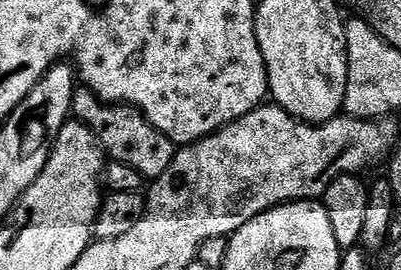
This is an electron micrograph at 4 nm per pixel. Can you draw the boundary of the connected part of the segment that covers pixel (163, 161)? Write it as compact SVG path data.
M79 88L71 96L71 108L74 117L94 135L104 155L111 162L120 162L134 170L140 179L160 178L175 159L175 143L157 132L139 111L130 106L102 102L92 90Z

